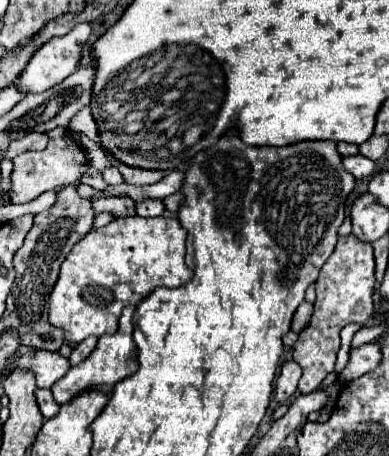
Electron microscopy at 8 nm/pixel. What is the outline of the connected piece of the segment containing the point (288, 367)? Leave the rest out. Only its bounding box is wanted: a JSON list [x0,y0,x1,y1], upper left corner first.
[275,361,301,403]

